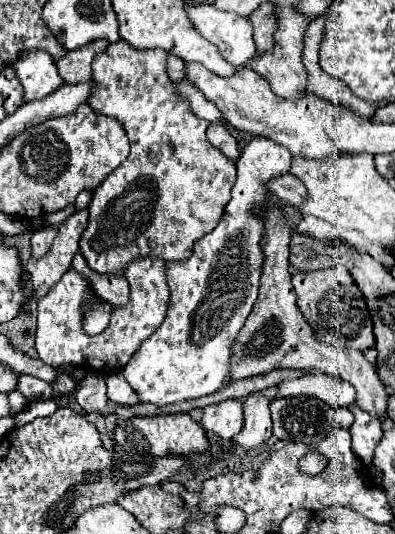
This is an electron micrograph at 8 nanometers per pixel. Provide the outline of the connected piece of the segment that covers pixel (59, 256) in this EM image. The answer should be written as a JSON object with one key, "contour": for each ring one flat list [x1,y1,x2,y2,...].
{"contour":[[83,209,65,219,47,255,35,261,29,271,29,285,33,293,39,289,39,299,65,275,65,271,71,269,71,259,79,249,79,237,87,227,87,217,87,209]]}

